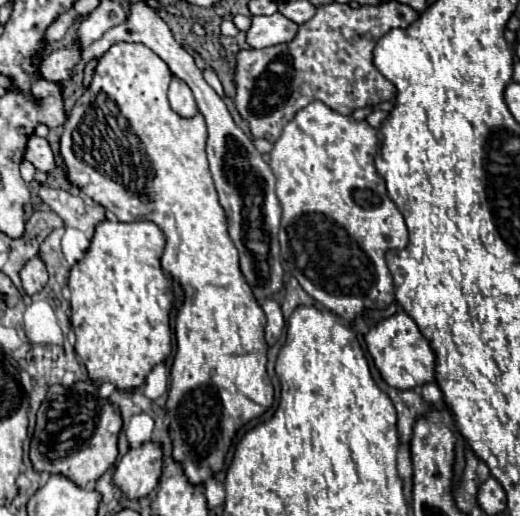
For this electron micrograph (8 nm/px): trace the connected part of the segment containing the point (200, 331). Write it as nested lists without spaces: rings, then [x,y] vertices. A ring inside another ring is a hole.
[[[135,42],[113,44],[101,58],[97,58],[89,88],[77,100],[63,124],[61,156],[67,164],[69,180],[89,198],[115,212],[121,222],[151,220],[165,236],[161,266],[169,276],[179,280],[185,290],[185,302],[175,322],[177,354],[171,368],[167,398],[167,414],[171,418],[171,454],[173,460],[181,464],[183,474],[191,484],[205,484],[207,478],[221,472],[239,428],[271,408],[273,386],[265,370],[265,314],[239,270],[237,248],[227,234],[227,218],[217,200],[205,156],[205,120],[201,114],[181,118],[171,110],[167,100],[169,82],[171,70],[153,50]]]

